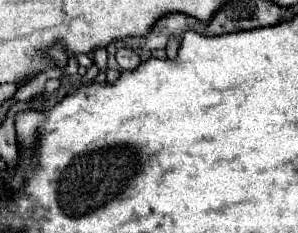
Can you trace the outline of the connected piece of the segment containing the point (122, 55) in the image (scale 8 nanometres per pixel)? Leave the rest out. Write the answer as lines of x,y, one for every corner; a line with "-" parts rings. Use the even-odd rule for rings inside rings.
127,48
117,50
115,58
117,58
117,64
119,64
123,70
133,70
133,68
137,68
137,66
141,64
141,56
135,54
133,50
127,50

